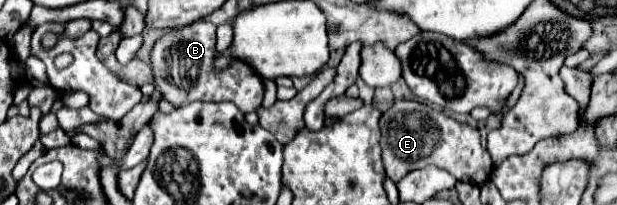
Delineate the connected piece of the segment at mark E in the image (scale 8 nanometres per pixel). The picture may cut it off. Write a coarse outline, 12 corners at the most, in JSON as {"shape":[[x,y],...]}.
{"shape":[[420,102],[380,118],[386,174],[438,166],[482,186],[492,160],[474,126]]}

